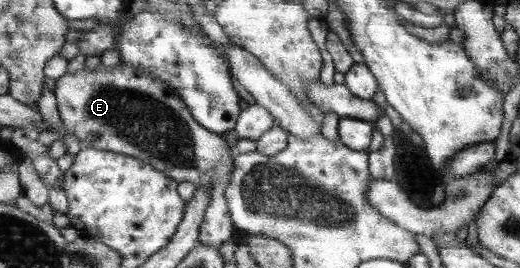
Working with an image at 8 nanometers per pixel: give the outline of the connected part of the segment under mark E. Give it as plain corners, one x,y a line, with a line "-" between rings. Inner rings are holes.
119,62
111,69
100,65
91,71
84,67
77,73
66,73
61,79
54,81
54,95
61,121
69,132
77,135
82,149
96,147
98,150
132,155
157,167
175,181
192,182
196,187
208,185
213,199
201,228
201,244
219,249
234,236
236,226
229,203
226,202
225,190
229,188
229,176
236,165
236,153
229,148
229,143
223,135
214,134
214,131
197,122
185,100
174,89
150,73
138,71
124,62

